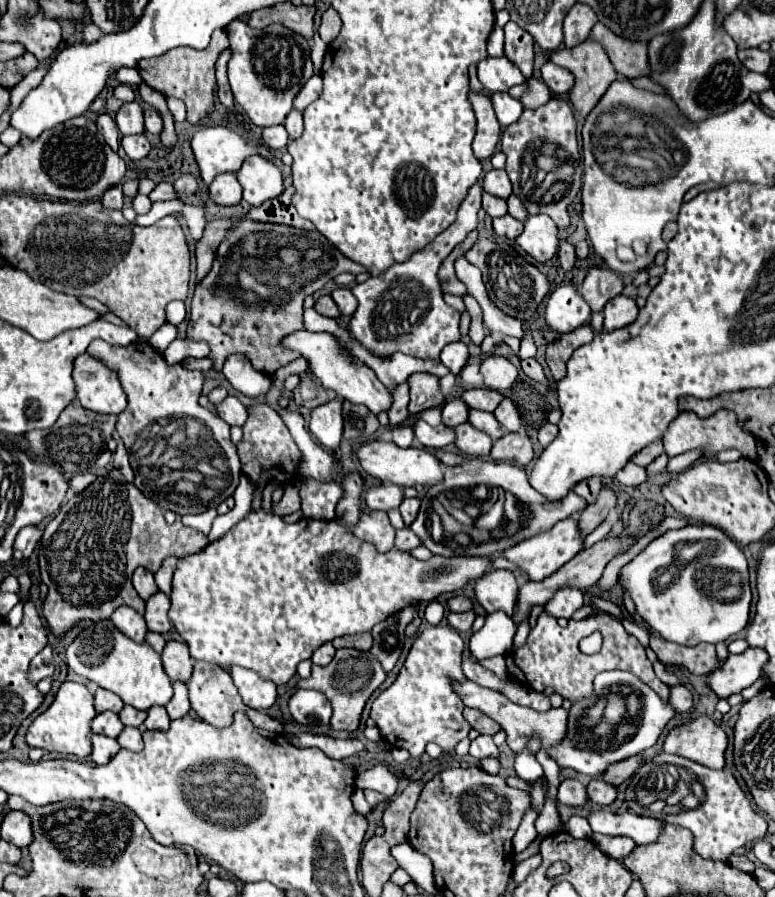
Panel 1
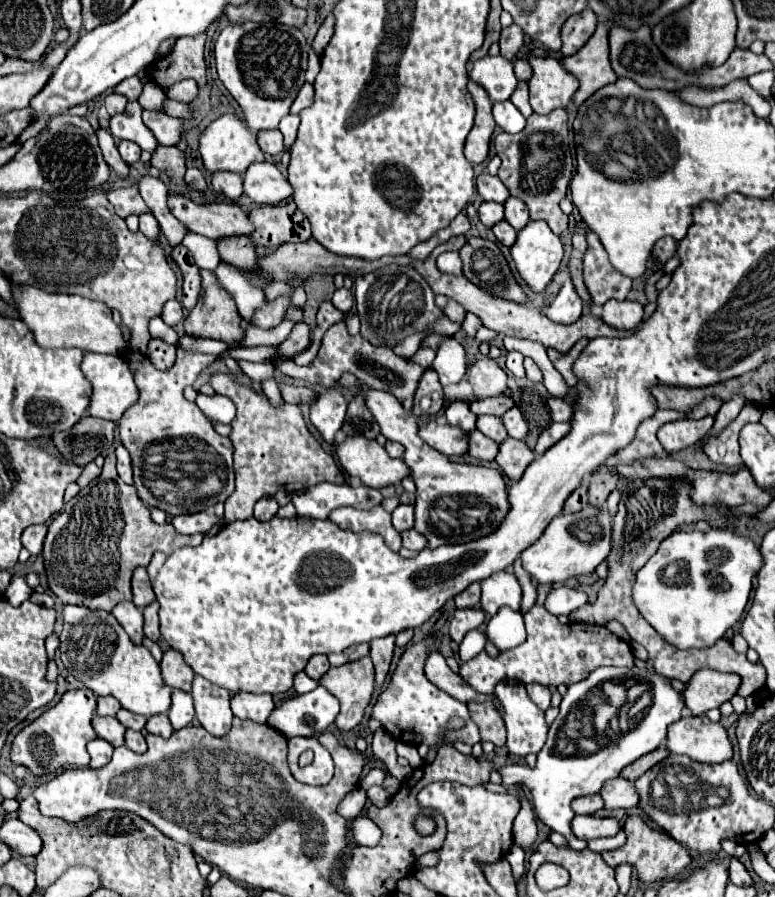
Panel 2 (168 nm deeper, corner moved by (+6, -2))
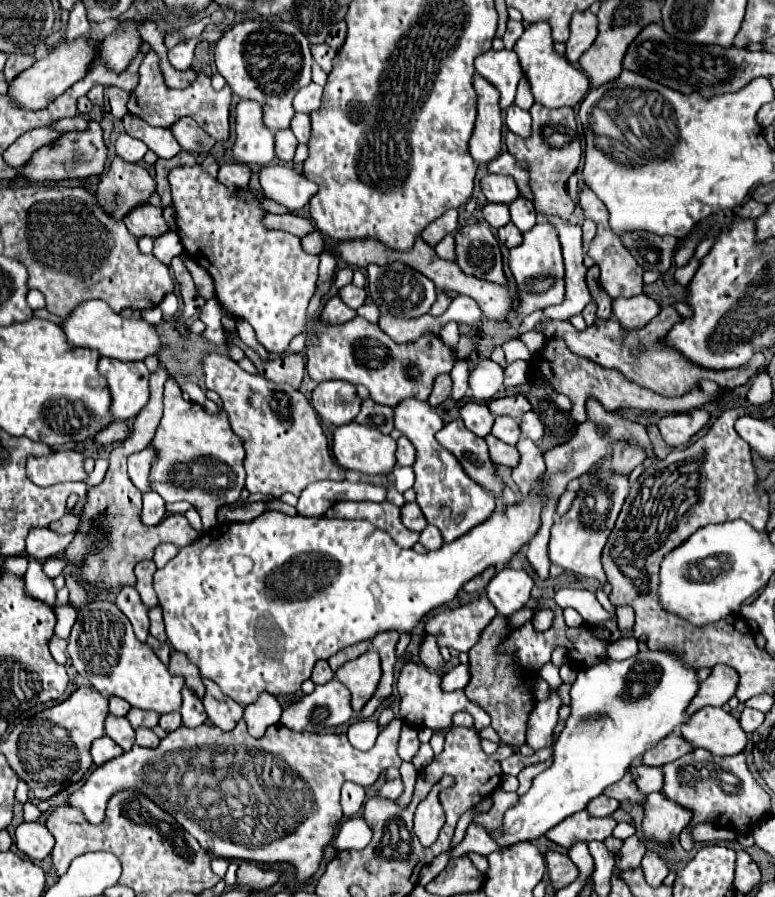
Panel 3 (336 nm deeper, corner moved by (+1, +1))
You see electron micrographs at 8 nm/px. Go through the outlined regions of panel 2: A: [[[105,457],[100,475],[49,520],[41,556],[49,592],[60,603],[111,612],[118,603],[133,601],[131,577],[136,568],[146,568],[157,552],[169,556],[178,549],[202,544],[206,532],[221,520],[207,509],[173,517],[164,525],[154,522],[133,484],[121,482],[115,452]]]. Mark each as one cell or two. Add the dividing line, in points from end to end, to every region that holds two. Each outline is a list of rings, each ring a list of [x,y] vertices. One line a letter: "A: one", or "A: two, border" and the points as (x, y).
A: two, border (171, 522), (173, 528), (182, 534), (190, 535), (198, 532), (204, 534)

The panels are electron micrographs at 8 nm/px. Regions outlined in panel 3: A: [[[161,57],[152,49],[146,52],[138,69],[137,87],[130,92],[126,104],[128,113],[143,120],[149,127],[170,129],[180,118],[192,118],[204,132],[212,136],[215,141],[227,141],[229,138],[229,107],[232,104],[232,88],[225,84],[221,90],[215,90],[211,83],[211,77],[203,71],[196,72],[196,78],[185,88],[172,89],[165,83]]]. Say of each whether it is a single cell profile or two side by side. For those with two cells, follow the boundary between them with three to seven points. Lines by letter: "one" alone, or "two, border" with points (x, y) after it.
A: one

